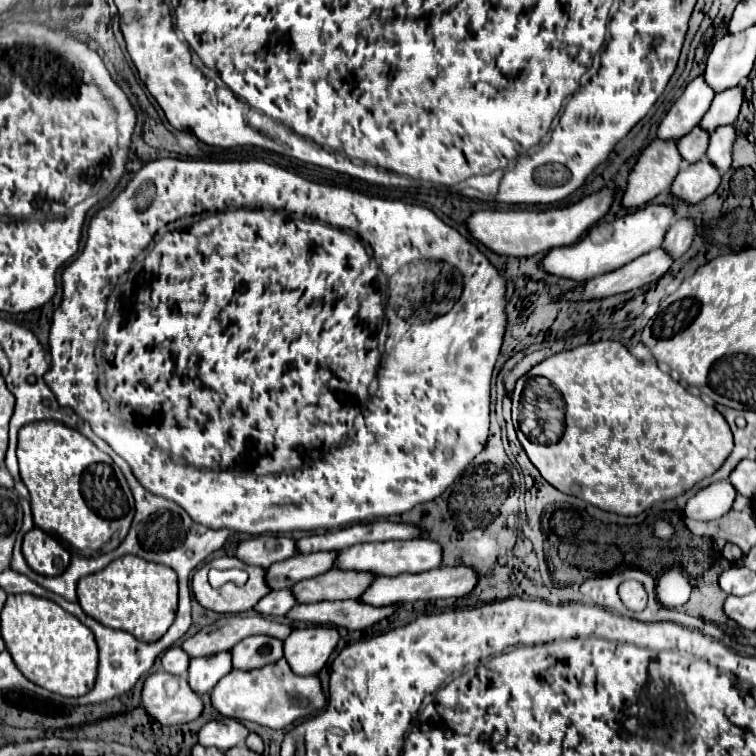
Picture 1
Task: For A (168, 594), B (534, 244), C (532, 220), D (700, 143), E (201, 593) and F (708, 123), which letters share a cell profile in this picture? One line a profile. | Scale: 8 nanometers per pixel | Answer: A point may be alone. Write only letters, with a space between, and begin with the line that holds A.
A
B C
D
E
F

